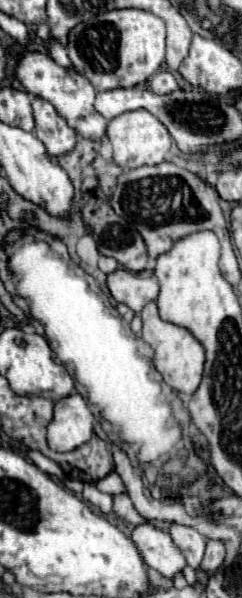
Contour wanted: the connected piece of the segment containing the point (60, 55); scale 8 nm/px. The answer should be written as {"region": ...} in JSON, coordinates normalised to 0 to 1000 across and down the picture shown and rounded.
{"region":[[[207,67],[207,94],[223,97],[223,104],[231,107],[248,107],[256,114],[273,114],[273,117],[306,117],[306,107],[298,107],[298,100],[281,97],[281,87],[273,87],[273,80],[256,80],[240,70],[223,70],[223,67]]]}

